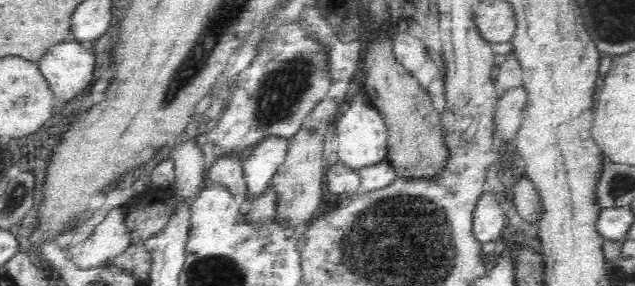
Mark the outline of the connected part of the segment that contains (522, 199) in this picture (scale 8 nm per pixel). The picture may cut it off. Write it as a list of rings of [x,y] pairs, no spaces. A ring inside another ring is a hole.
[[[525,176],[520,178],[519,181],[510,185],[508,195],[510,195],[511,205],[514,205],[518,217],[536,225],[539,214],[539,198],[532,182]]]

